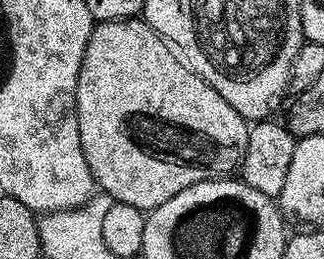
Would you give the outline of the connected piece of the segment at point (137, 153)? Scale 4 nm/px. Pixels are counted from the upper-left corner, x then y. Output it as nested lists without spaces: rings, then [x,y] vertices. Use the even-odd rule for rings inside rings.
[[[129,17],[123,21],[100,21],[95,24],[92,35],[88,39],[88,47],[84,51],[84,59],[80,63],[80,75],[76,83],[76,111],[80,127],[80,147],[84,147],[84,159],[88,159],[88,167],[94,176],[95,186],[107,193],[114,201],[128,203],[132,207],[149,211],[160,207],[160,203],[168,203],[172,195],[180,195],[184,187],[192,187],[201,181],[212,181],[225,178],[241,166],[244,151],[248,147],[250,130],[248,122],[234,110],[217,91],[203,78],[199,77],[185,60],[172,48],[170,42],[164,40],[145,19]]]

